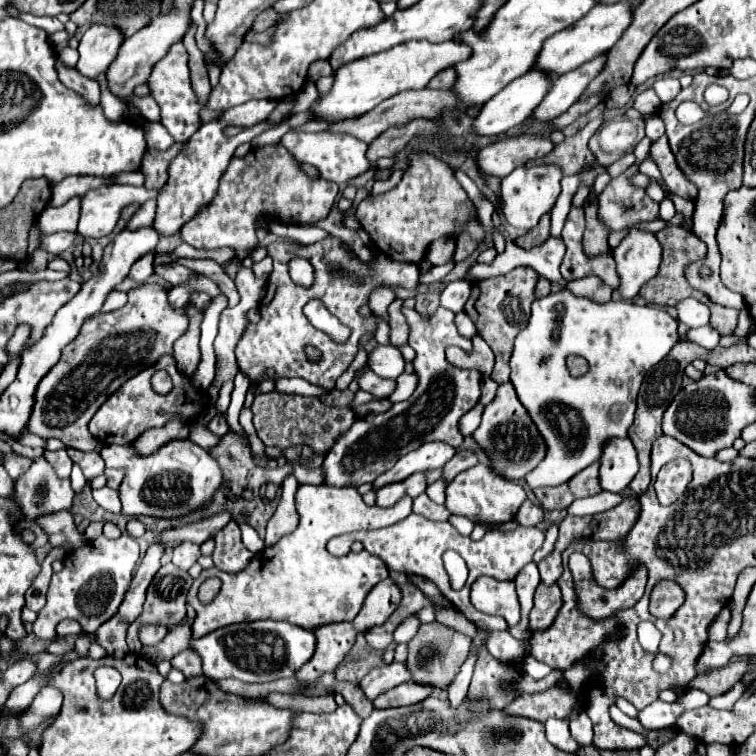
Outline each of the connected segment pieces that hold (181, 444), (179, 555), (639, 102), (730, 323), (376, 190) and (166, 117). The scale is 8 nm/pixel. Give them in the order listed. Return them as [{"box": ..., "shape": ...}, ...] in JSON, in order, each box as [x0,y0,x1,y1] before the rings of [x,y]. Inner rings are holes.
[{"box":[99,438,221,518],"shape":[[[191,438],[171,440],[159,446],[149,456],[137,454],[133,444],[127,446],[105,444],[99,454],[103,456],[105,466],[125,470],[125,478],[119,486],[119,496],[123,504],[121,514],[125,516],[139,516],[139,514],[157,518],[183,516],[195,508],[207,506],[211,502],[213,492],[221,484],[221,470],[217,462],[209,456],[207,450],[197,446]]]},{"box":[173,542,201,570],"shape":[[[181,542],[173,548],[173,564],[185,570],[189,570],[199,556],[201,556],[199,544],[193,544],[193,542]]]},{"box":[633,88,661,114],"shape":[[[649,88],[649,90],[641,92],[641,94],[635,98],[635,104],[633,104],[633,106],[635,106],[641,114],[653,114],[653,112],[657,112],[657,110],[659,110],[661,102],[659,102],[657,94]]]},{"box":[705,302,739,336],"shape":[[[705,302],[711,308],[711,326],[721,334],[721,336],[731,336],[737,328],[737,320],[739,320],[739,310],[731,310],[731,308],[723,308],[719,304],[713,302]]]},{"box":[372,169,404,194],"shape":[[[401,169],[394,170],[388,180],[382,182],[375,182],[372,188],[372,194],[382,194],[393,189],[400,182],[400,178],[403,176],[403,172],[404,171]]]},{"box":[145,42,201,142],"shape":[[[181,42],[173,44],[173,48],[169,48],[167,56],[163,56],[153,66],[153,72],[145,84],[149,84],[151,96],[155,98],[155,102],[161,108],[161,124],[171,132],[171,136],[177,138],[179,142],[185,142],[187,138],[191,138],[197,132],[197,128],[201,126],[201,122],[199,122],[201,106],[197,104],[197,98],[191,88],[189,68],[187,68],[187,52]]]}]

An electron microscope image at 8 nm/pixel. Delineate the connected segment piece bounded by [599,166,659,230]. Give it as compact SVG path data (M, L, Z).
M631 166L625 174L613 178L599 194L599 218L609 230L621 230L639 220L655 220L659 216L659 204L653 202L643 188L629 184L629 176L635 170L637 166Z

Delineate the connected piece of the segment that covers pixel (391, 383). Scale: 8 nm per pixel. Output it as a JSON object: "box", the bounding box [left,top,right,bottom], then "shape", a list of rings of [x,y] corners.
{"box":[357,370,395,398],"shape":[[[363,370],[357,378],[359,382],[359,388],[365,390],[365,392],[371,392],[375,394],[377,398],[387,398],[393,390],[395,390],[395,380],[385,380],[381,376],[377,376],[375,372],[371,370]]]}

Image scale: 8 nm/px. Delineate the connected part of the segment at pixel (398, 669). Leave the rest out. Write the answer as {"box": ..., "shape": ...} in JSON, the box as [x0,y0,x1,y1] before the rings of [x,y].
{"box":[361,664,411,700],"shape":[[[387,664],[387,666],[379,666],[373,668],[361,682],[361,690],[365,692],[365,696],[369,700],[375,700],[379,694],[383,694],[385,690],[391,690],[403,682],[411,680],[411,674],[407,672],[405,664]]]}

